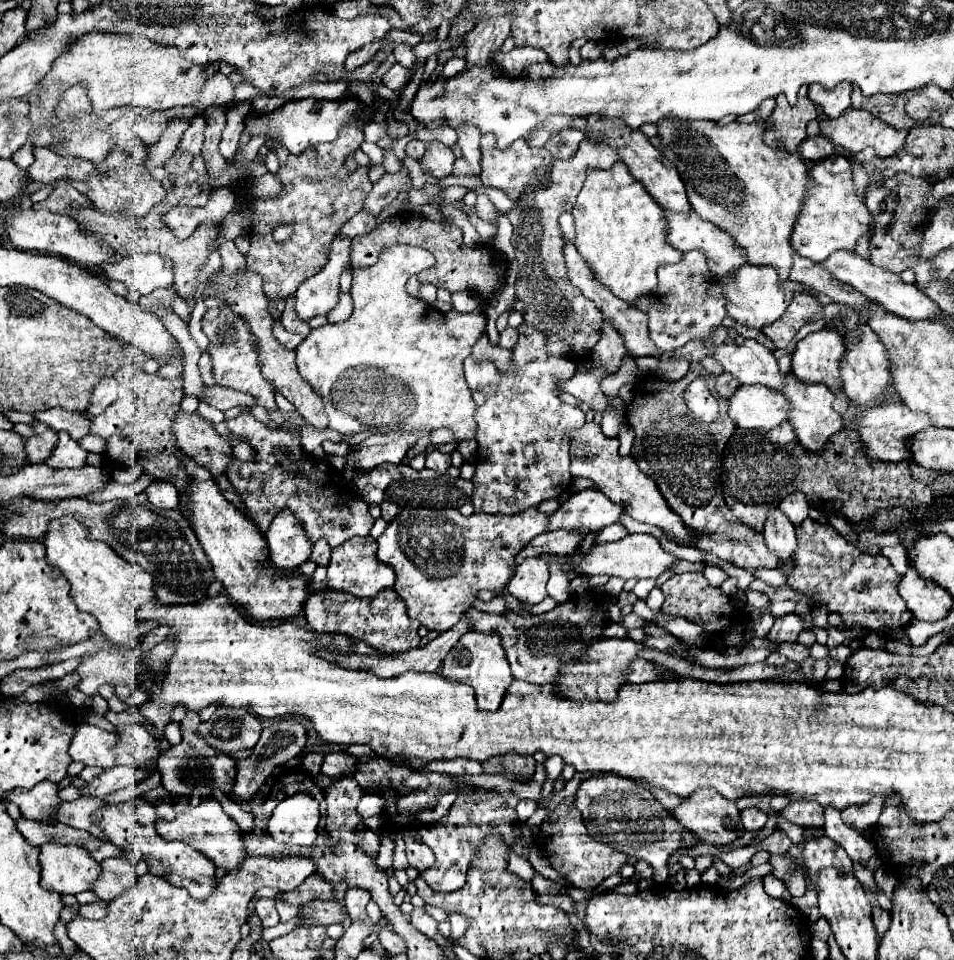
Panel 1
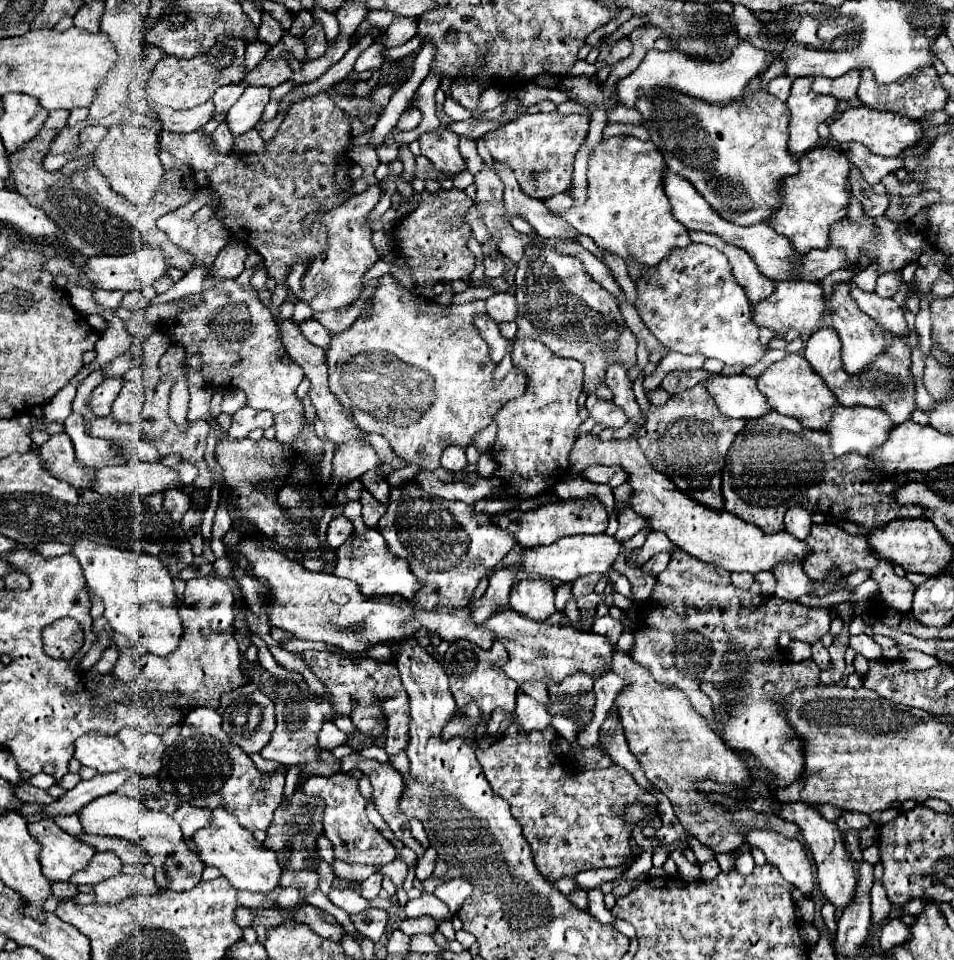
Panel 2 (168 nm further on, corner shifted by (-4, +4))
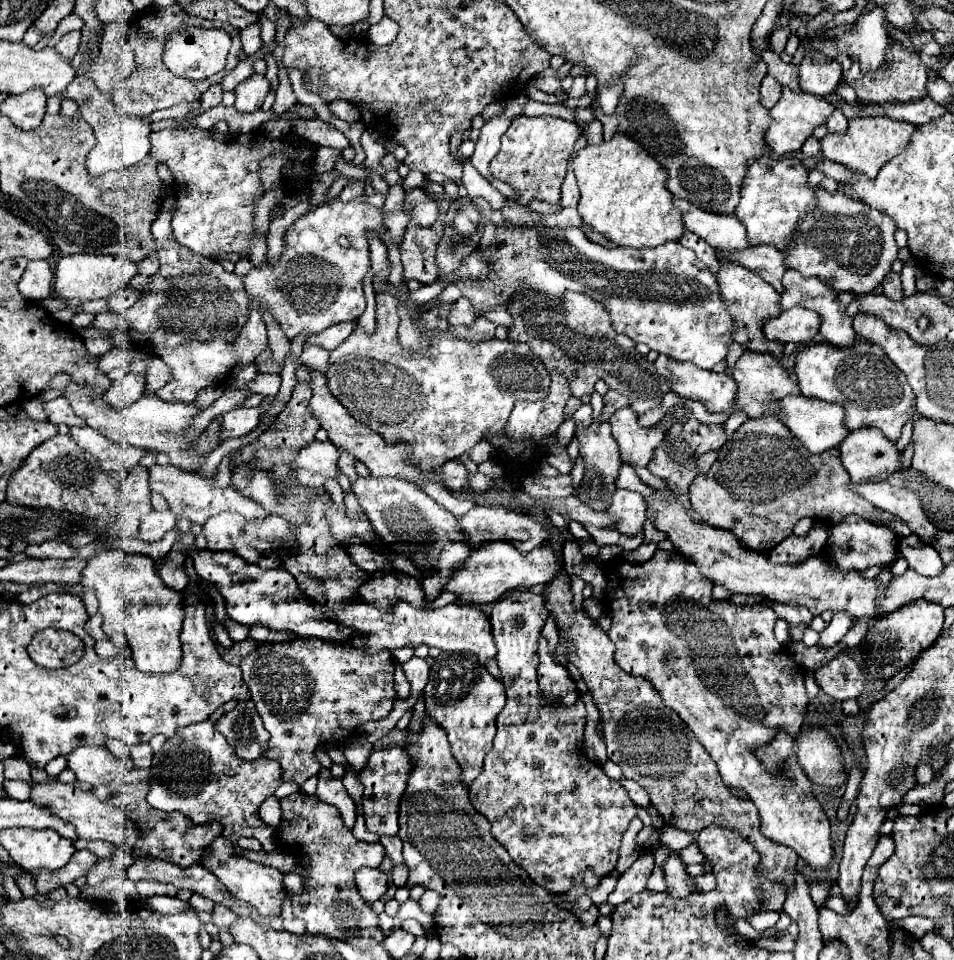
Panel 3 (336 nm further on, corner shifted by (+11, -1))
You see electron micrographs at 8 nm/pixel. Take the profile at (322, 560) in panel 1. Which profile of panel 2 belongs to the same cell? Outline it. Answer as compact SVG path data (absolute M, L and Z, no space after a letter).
M337 511L335 517L329 523L329 529L327 529L327 543L329 543L329 547L335 551L343 541L349 539L351 531L353 531L351 521L341 511Z

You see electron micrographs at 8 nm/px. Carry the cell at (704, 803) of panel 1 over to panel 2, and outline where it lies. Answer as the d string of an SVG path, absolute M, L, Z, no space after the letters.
M741 829L739 835L751 847L761 849L767 855L769 863L781 871L783 879L799 887L805 897L811 895L815 885L811 863L805 855L803 845L797 839L789 839L783 833L767 829Z

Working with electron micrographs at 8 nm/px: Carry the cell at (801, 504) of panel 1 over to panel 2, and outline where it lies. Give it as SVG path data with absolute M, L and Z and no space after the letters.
M789 507L785 513L785 529L789 535L795 535L797 539L805 541L811 529L811 513L805 507Z

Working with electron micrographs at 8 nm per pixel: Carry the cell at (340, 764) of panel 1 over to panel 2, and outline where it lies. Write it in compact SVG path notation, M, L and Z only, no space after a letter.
M353 751L351 755L345 755L343 759L339 759L339 763L341 763L341 771L345 771L345 773L361 771L363 775L367 775L371 779L373 801L375 801L377 811L387 821L387 825L395 833L395 837L399 841L403 841L407 847L411 847L417 853L417 857L421 859L425 849L413 839L409 819L397 807L397 803L401 799L401 791L403 791L403 779L393 769L393 765L391 763L381 765L377 761L371 761L367 757L363 757L357 751Z

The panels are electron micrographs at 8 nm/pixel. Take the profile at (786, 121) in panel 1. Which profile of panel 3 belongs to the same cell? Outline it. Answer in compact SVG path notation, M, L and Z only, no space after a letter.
M782 88L782 96L778 100L778 104L770 110L770 126L766 130L766 144L770 146L774 156L788 156L794 154L802 148L802 144L806 142L806 138L812 136L814 128L826 124L826 120L830 118L834 106L828 104L824 98L818 98L814 94L794 94L790 88Z

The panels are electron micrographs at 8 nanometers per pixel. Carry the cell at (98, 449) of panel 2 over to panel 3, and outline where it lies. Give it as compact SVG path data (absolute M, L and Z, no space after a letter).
M90 426L72 428L70 436L80 444L80 448L88 450L92 456L98 458L104 472L120 472L136 466L140 458L146 454L144 448L134 448L130 444L114 444L100 432L96 432Z

